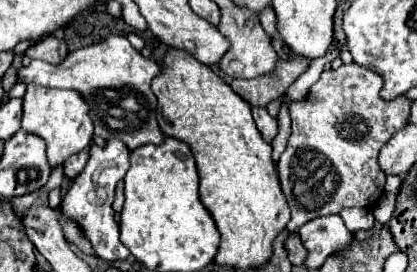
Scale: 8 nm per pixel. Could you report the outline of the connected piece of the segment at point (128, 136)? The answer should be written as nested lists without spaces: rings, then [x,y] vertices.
[[[111,34],[99,44],[71,52],[61,64],[47,64],[43,60],[31,60],[29,66],[17,70],[17,78],[25,84],[45,88],[71,88],[81,94],[89,104],[91,120],[95,124],[95,136],[105,140],[117,138],[125,142],[129,150],[145,144],[165,142],[165,134],[157,122],[157,98],[151,90],[153,78],[161,72],[161,64],[153,58],[145,58],[135,50],[125,36]]]

